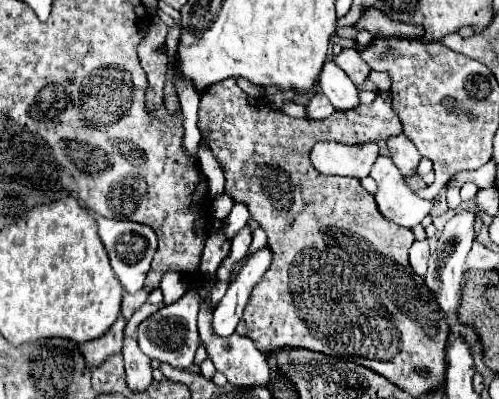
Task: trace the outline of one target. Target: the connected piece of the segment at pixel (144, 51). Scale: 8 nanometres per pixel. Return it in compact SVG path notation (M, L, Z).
M154 16L144 30L142 42L136 48L138 60L148 74L146 110L150 114L164 104L164 80L166 80L166 64L168 64L168 58L164 54L164 40L166 40L166 24Z

